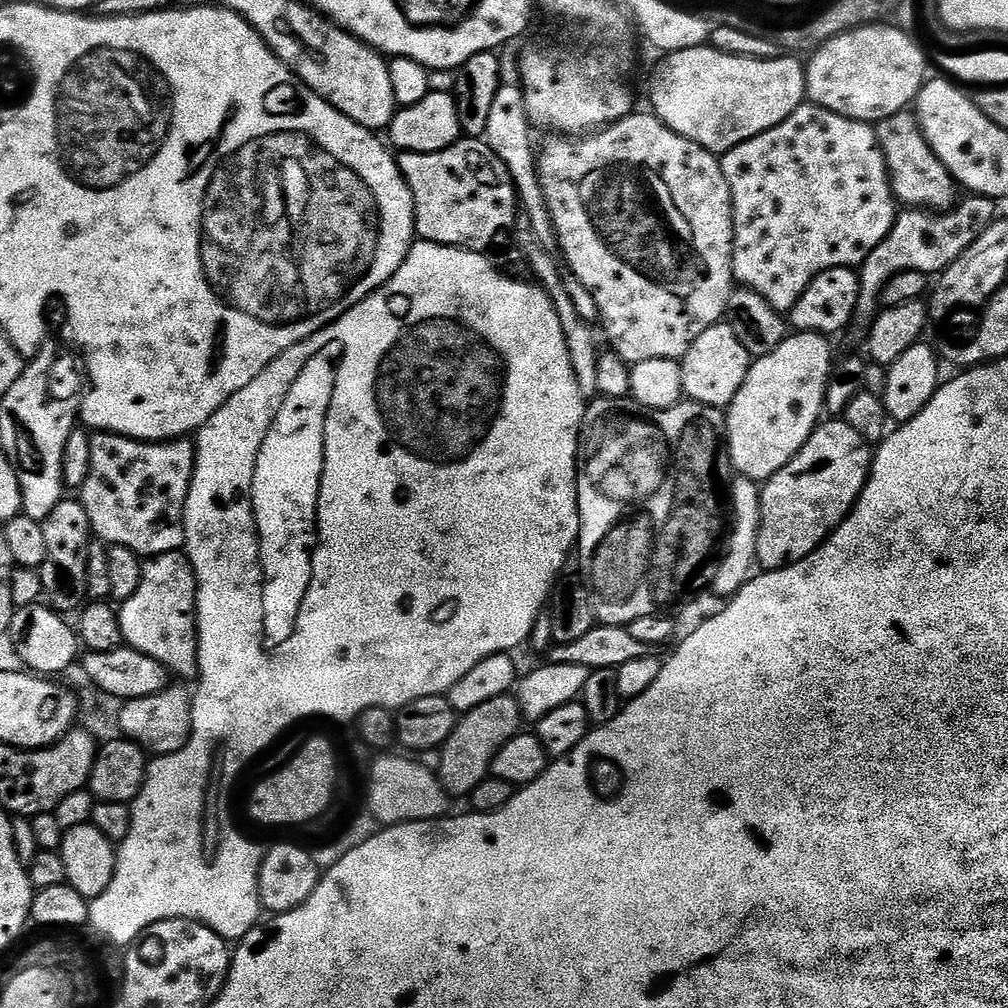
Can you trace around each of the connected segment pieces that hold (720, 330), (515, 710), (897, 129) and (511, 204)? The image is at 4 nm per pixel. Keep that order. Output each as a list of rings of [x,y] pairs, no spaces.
[[[728,323],[710,326],[692,343],[688,353],[680,361],[684,396],[694,404],[727,409],[738,394],[742,382],[746,382],[746,374],[752,367],[752,361],[753,357],[748,355],[746,346],[738,342],[738,334],[730,330]]]
[[[512,694],[483,702],[476,709],[470,709],[457,719],[456,728],[438,752],[438,777],[441,787],[449,797],[467,797],[474,790],[474,786],[478,786],[478,782],[488,779],[496,751],[506,742],[510,742],[510,738],[518,735],[521,731],[520,724],[522,725],[520,707],[515,695]]]
[[[905,110],[890,118],[879,121],[875,125],[876,140],[880,143],[880,153],[888,164],[888,181],[892,184],[892,194],[901,205],[912,210],[948,210],[957,201],[958,185],[946,166],[932,153],[932,148],[926,142],[920,122],[911,111]]]
[[[461,138],[441,152],[400,152],[400,172],[410,186],[416,211],[416,236],[450,248],[465,248],[489,258],[504,256],[514,248],[518,201],[512,176],[483,139]]]

